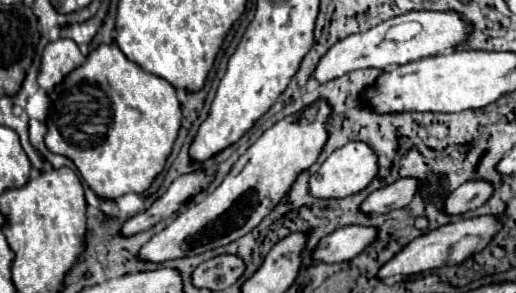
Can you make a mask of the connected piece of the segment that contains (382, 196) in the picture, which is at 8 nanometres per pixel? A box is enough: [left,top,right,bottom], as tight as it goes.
[361,177,417,213]

